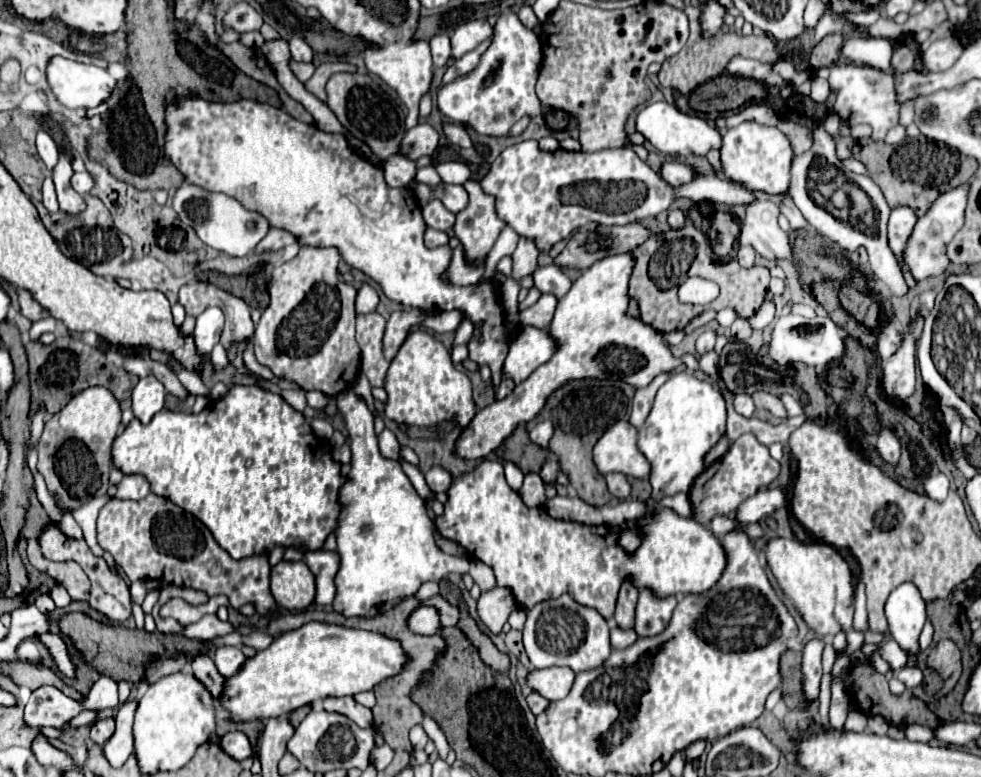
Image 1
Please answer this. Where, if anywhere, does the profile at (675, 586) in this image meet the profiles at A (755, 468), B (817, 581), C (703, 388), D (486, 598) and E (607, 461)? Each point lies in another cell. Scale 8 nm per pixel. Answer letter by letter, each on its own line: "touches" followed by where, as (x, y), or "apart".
A: touches (699, 522)
B: apart
C: touches (652, 514)
D: touches (511, 592)
E: apart

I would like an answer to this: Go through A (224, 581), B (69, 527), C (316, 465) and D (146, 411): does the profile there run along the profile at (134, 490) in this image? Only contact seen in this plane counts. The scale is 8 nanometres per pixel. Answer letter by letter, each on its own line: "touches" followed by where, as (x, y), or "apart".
A: touches (132, 498)
B: apart
C: touches (143, 476)
D: apart

